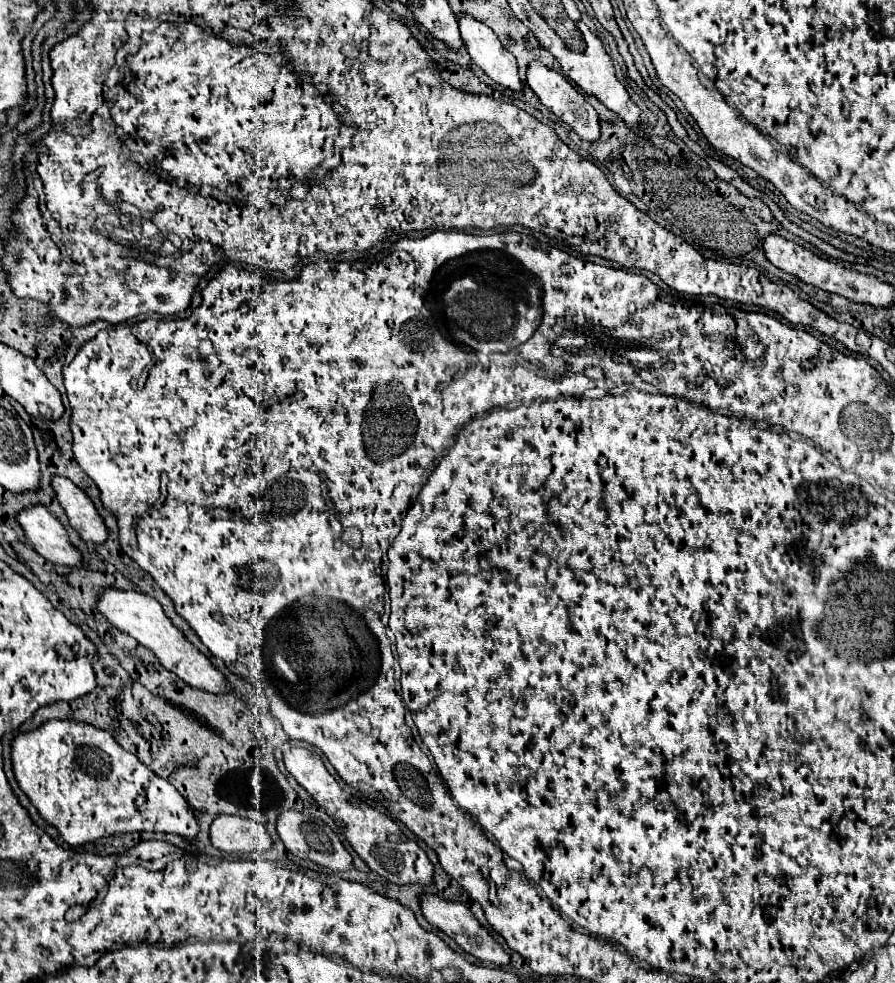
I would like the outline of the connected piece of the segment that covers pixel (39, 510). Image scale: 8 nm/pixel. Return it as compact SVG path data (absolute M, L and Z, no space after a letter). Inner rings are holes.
M33 505L31 509L21 511L17 521L25 529L27 541L39 555L57 565L79 565L79 549L71 545L69 533L45 505Z

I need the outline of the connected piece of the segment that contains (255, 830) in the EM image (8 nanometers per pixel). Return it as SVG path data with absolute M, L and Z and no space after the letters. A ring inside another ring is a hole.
M219 815L213 821L211 843L227 853L263 853L273 847L263 823L235 815Z

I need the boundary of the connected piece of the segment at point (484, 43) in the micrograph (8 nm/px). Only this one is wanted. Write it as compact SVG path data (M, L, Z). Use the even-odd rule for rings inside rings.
M467 13L457 15L457 19L465 49L471 55L473 63L479 65L495 83L517 93L523 91L523 81L517 75L517 61L501 45L495 33Z

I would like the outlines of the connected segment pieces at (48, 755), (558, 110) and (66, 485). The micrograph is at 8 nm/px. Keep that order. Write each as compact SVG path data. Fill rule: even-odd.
M47 721L43 727L15 737L11 755L13 771L21 789L39 809L41 817L55 825L61 837L73 847L129 831L159 831L181 837L195 837L201 831L195 811L189 809L191 805L187 805L177 789L169 781L157 777L133 753L125 751L109 731L77 721Z
M533 61L527 69L527 85L533 89L533 93L539 97L539 101L551 109L561 121L565 121L565 132L569 133L572 129L585 141L597 141L599 135L601 135L601 129L599 129L599 117L597 117L597 111L593 109L593 105L585 99L585 95L575 89L561 73L541 65L539 61Z
M63 477L53 479L53 489L59 497L61 507L69 515L69 523L73 525L73 529L79 531L81 539L105 543L109 537L109 529L105 525L105 519L95 509L93 501L85 495L85 491L81 491L75 483Z

